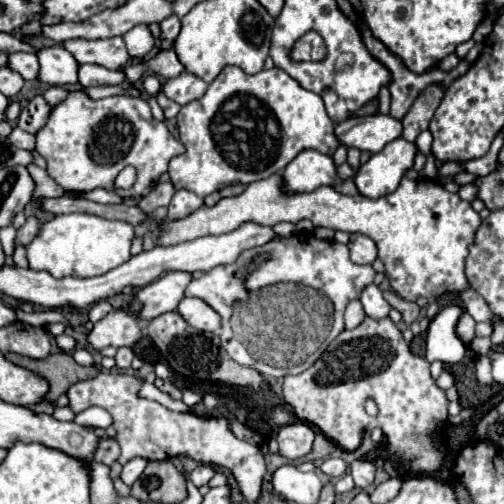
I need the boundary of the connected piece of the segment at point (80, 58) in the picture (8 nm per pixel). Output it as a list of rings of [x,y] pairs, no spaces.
[[[120,36],[106,40],[66,40],[62,46],[74,56],[78,64],[98,64],[108,70],[120,70],[130,60],[124,40]]]

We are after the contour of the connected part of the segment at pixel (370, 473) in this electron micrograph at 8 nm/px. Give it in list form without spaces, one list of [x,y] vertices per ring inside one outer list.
[[[354,460],[350,466],[350,476],[354,478],[354,484],[358,488],[366,488],[368,484],[372,484],[374,480],[374,472],[376,472],[376,466],[368,460]]]

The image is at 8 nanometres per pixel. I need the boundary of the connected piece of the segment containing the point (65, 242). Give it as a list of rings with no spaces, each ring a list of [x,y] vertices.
[[[62,214],[56,216],[54,220],[44,222],[44,228],[40,230],[40,236],[28,246],[28,262],[32,270],[46,270],[56,278],[64,276],[100,276],[106,274],[112,268],[118,268],[120,264],[128,262],[132,258],[132,240],[134,240],[134,226],[122,220],[106,220],[94,214]]]

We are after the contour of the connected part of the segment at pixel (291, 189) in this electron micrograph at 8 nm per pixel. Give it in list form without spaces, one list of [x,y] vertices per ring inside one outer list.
[[[304,150],[300,152],[288,168],[282,172],[282,192],[286,196],[298,192],[312,192],[320,186],[330,186],[338,180],[336,166],[330,156],[320,152]]]

